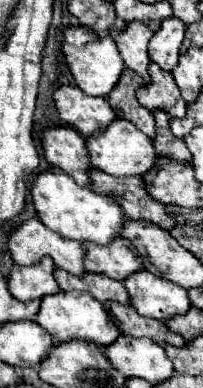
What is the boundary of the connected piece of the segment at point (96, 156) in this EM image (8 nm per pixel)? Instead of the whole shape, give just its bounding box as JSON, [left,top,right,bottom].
[87,118,157,176]

